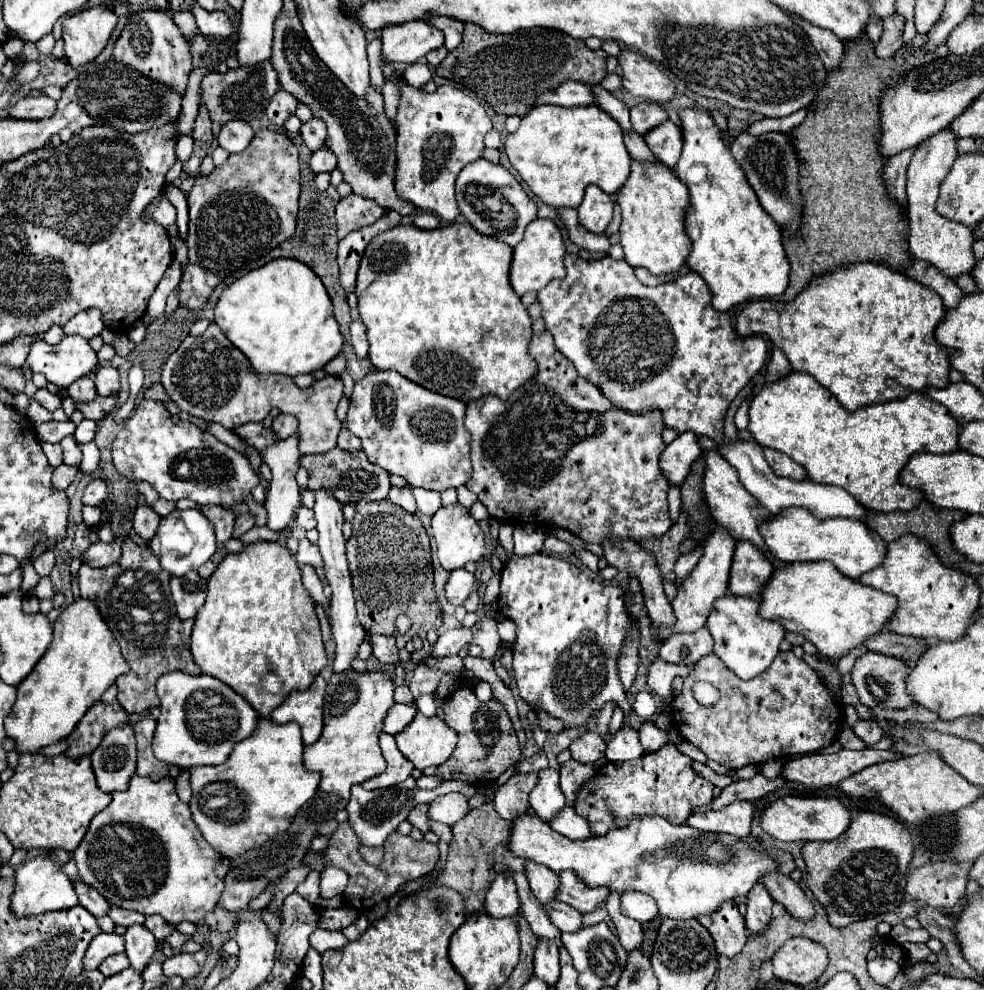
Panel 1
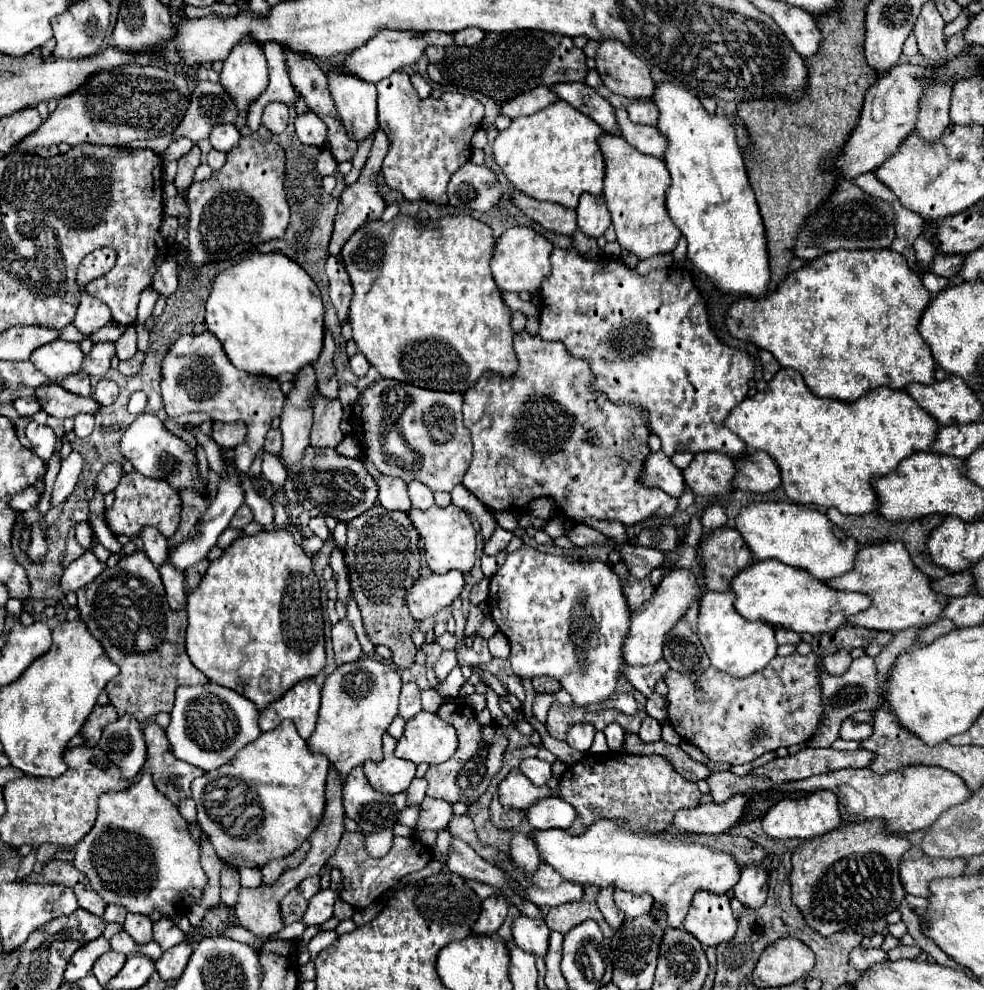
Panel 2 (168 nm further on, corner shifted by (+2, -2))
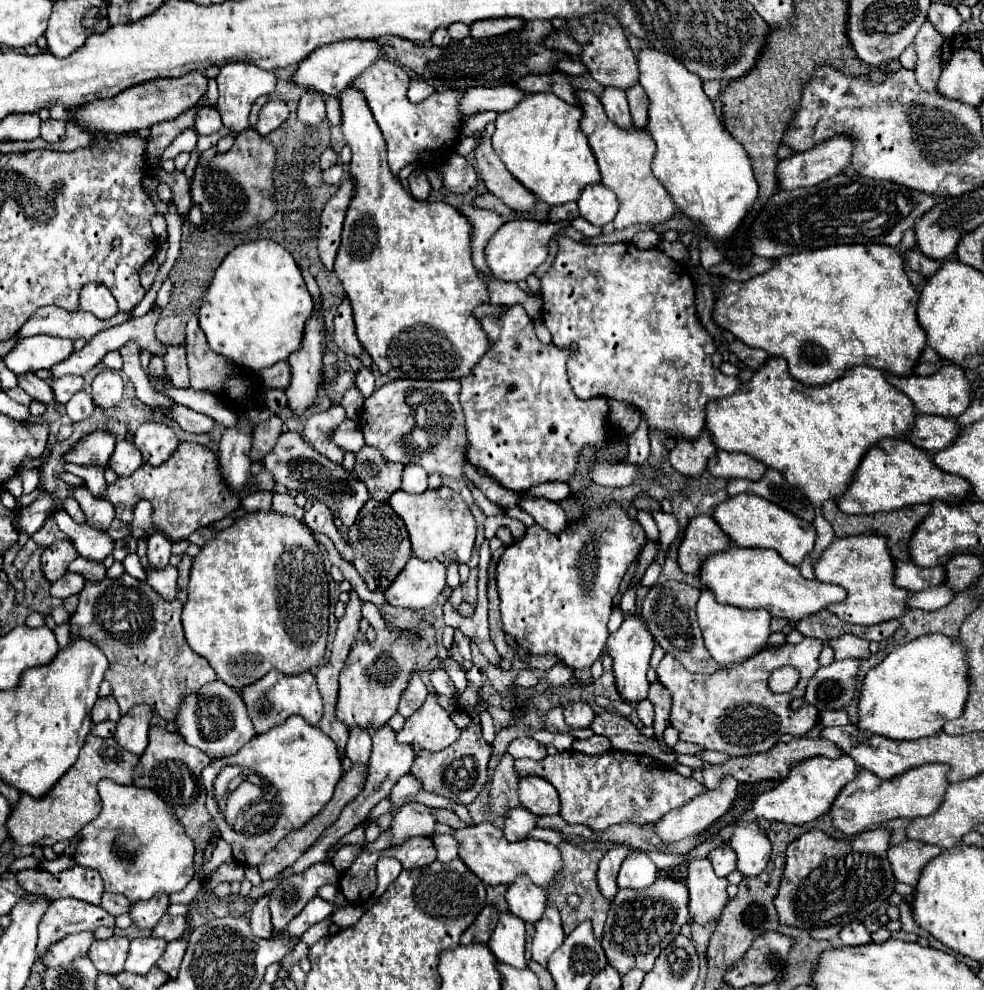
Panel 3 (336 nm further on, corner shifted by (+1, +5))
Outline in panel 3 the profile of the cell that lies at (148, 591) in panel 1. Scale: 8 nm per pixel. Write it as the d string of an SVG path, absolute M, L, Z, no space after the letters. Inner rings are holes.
M124 573L122 579L106 577L100 583L84 585L80 593L80 605L70 619L70 637L86 639L104 651L110 663L110 669L106 671L106 679L112 685L112 695L116 697L122 715L128 713L128 709L132 709L134 705L146 703L160 717L172 721L178 715L178 705L184 701L186 695L198 691L200 687L216 679L216 673L208 665L208 661L190 649L182 631L180 615L182 615L182 605L172 605L164 601L150 585L140 583L128 573Z

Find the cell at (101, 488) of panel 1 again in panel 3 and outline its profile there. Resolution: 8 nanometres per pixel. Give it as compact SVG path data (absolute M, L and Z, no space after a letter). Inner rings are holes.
M128 439L118 441L108 461L108 467L112 467L118 477L126 477L132 475L140 465L142 465L142 455L138 455L138 447Z

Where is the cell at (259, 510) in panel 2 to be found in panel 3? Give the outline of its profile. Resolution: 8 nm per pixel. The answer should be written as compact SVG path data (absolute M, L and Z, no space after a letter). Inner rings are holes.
M274 493L272 511L276 511L276 513L286 513L286 515L292 515L292 517L296 517L296 519L302 519L302 515L304 515L304 509L298 507L296 501L294 501L294 497L288 495L288 493L286 493L286 495Z

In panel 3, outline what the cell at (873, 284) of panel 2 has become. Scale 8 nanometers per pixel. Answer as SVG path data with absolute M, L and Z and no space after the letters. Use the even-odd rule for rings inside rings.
M840 244L826 247L826 249L816 249L816 251L806 251L806 253L794 253L794 255L786 255L786 257L776 257L772 269L768 269L762 275L756 275L748 281L732 281L726 279L726 285L718 287L718 299L716 299L716 307L712 311L712 321L730 331L732 335L736 335L738 339L742 339L748 347L758 347L764 349L768 355L780 355L788 361L788 371L794 379L802 381L804 385L824 385L828 381L838 379L846 369L854 367L854 365L868 365L880 371L888 371L888 373L898 373L898 375L912 375L914 365L918 363L918 357L922 353L922 349L926 347L926 333L920 327L918 319L916 319L916 301L918 301L918 293L912 287L908 275L904 273L904 265L902 265L902 257L898 253L896 247L884 244Z

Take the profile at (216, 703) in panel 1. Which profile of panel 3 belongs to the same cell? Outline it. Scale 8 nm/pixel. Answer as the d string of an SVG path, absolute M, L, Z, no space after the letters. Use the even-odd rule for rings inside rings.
M214 681L202 687L198 693L188 695L180 705L176 721L180 725L180 735L186 739L186 743L198 747L210 759L234 755L254 737L254 727L248 719L248 711L242 703L242 697L236 689L226 687L222 681Z

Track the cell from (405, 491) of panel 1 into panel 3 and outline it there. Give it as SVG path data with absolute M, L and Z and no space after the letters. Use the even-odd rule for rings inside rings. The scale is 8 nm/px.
M364 445L356 453L354 473L368 487L368 493L376 501L386 501L402 483L402 463L392 463L378 453L378 449Z

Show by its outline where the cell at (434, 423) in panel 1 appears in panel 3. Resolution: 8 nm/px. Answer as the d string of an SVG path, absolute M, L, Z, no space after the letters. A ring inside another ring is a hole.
M456 379L444 381L388 381L364 401L360 413L360 429L366 445L382 451L386 461L400 461L404 465L416 463L428 473L462 479L466 427L460 405L460 383Z

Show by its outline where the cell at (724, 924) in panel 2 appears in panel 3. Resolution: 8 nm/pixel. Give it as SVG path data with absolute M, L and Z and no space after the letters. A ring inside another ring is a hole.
M692 859L688 863L688 891L690 891L690 917L696 923L716 921L722 913L728 895L728 881L718 877L708 859Z

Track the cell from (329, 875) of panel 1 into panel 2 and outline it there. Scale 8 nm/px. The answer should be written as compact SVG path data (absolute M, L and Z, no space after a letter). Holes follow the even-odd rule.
M319 890L307 906L307 912L303 916L303 922L307 926L313 924L323 924L325 920L329 920L333 916L333 904L335 904L337 894L333 890Z

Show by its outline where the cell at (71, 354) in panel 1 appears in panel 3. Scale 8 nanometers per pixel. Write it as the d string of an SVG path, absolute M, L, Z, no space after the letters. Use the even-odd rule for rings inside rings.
M50 335L24 337L16 347L4 357L4 365L16 373L28 373L38 369L50 369L52 365L68 359L72 353L72 341Z

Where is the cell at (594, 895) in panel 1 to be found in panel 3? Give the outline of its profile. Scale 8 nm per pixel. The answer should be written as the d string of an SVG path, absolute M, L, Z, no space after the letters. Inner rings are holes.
M436 823L434 835L444 835L444 833L450 833L456 837L460 859L486 885L500 885L500 883L510 885L518 875L526 873L538 887L548 889L554 881L554 875L562 867L560 851L554 845L544 843L544 841L534 841L534 839L510 843L510 841L506 841L502 829L498 829L490 823L480 823L480 825L472 825L472 827L462 827L462 829L452 829L444 823Z

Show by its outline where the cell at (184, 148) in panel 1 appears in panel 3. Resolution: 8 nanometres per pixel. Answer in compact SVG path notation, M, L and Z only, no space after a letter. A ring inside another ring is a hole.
M184 129L168 147L166 147L166 151L164 151L164 155L162 155L162 159L174 159L178 153L182 153L182 151L194 151L194 147L196 147L196 137L198 137L198 133L196 133L196 129Z

